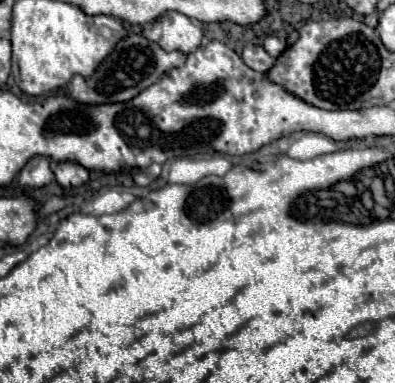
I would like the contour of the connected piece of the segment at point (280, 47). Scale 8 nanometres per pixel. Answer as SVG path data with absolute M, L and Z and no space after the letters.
M267 36L267 38L263 40L263 46L265 46L265 50L267 50L273 58L277 58L277 56L287 48L287 44L285 44L283 40L279 40L277 36Z

